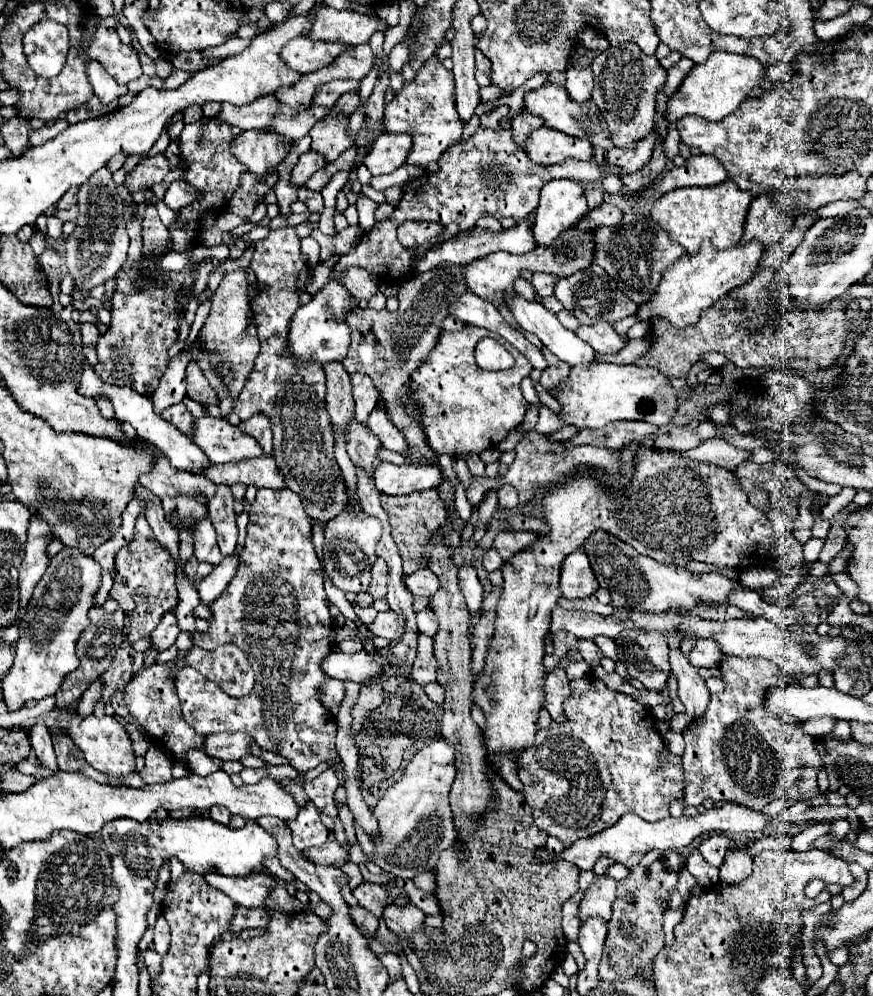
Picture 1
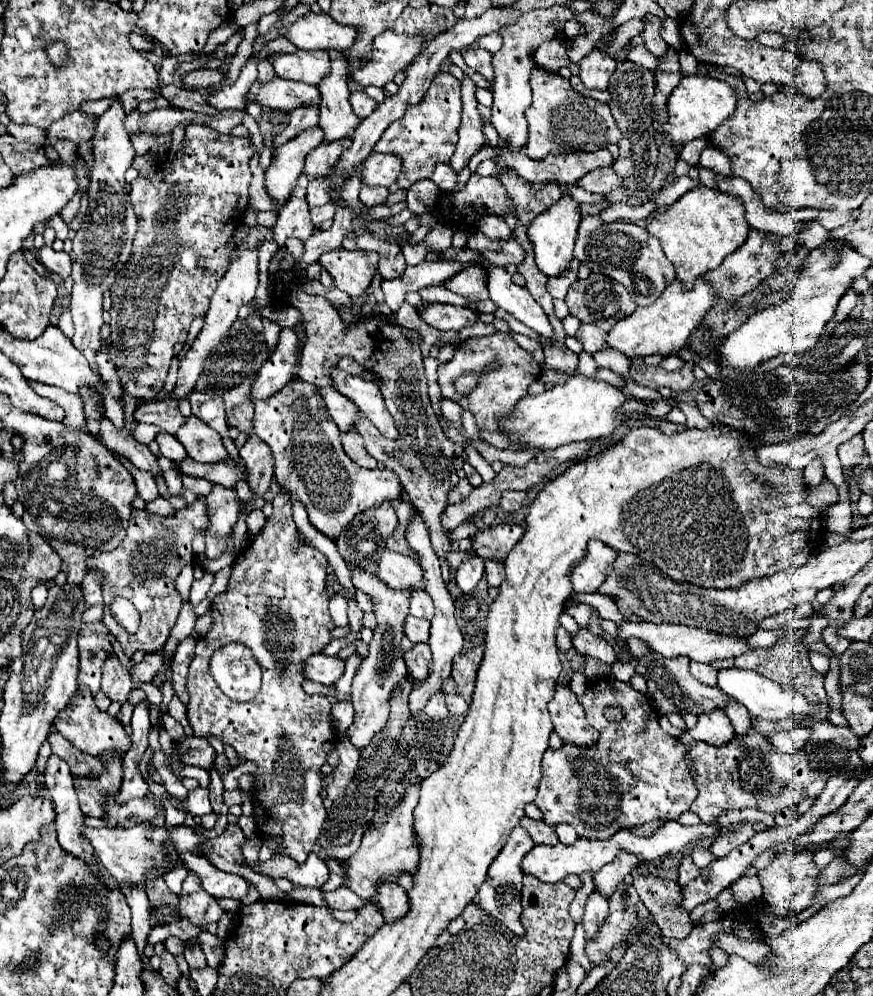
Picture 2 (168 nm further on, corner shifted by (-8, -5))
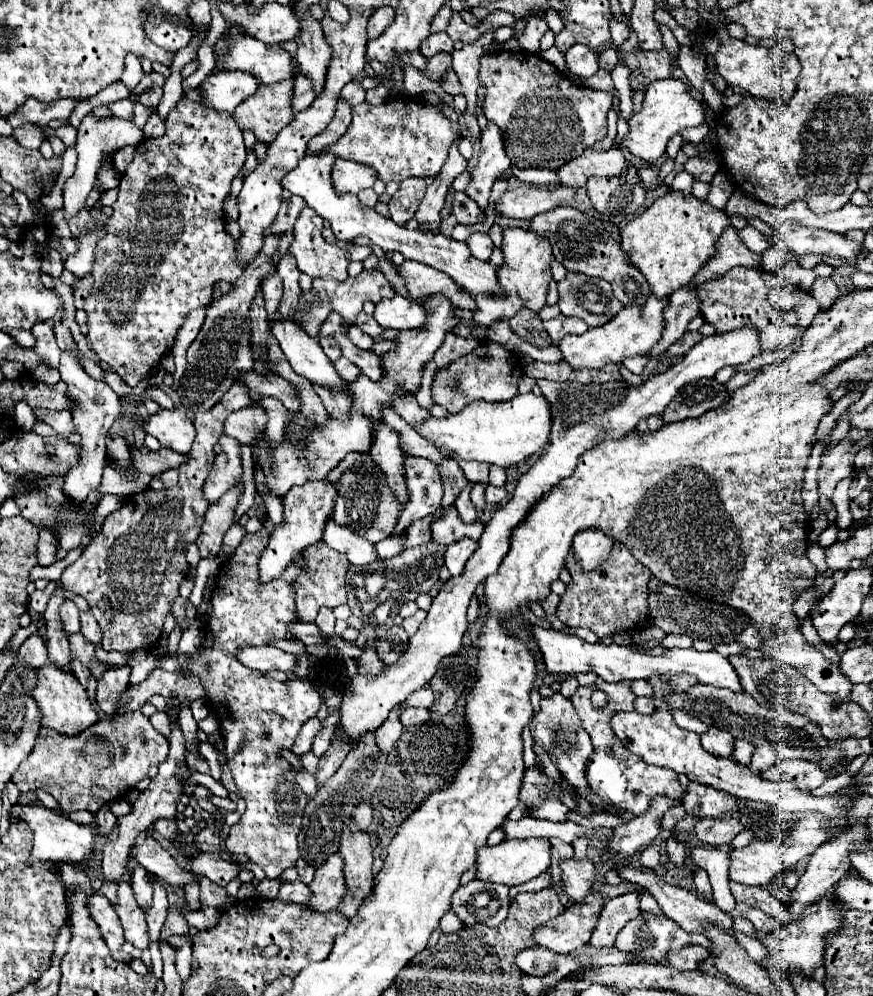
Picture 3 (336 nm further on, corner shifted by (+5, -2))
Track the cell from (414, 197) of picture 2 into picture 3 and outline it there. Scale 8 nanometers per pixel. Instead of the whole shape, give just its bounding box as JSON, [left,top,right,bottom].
[388,177,426,225]

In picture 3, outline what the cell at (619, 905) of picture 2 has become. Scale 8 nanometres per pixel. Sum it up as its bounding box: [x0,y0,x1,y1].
[534,891,606,953]

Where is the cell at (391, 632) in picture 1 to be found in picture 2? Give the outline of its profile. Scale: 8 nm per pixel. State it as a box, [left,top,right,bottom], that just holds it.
[405,616,429,642]

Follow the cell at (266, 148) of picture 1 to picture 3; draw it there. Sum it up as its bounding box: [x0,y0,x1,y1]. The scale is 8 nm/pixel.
[292,73,314,113]

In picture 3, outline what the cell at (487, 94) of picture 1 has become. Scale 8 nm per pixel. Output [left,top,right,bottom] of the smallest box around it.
[444,71,462,95]

